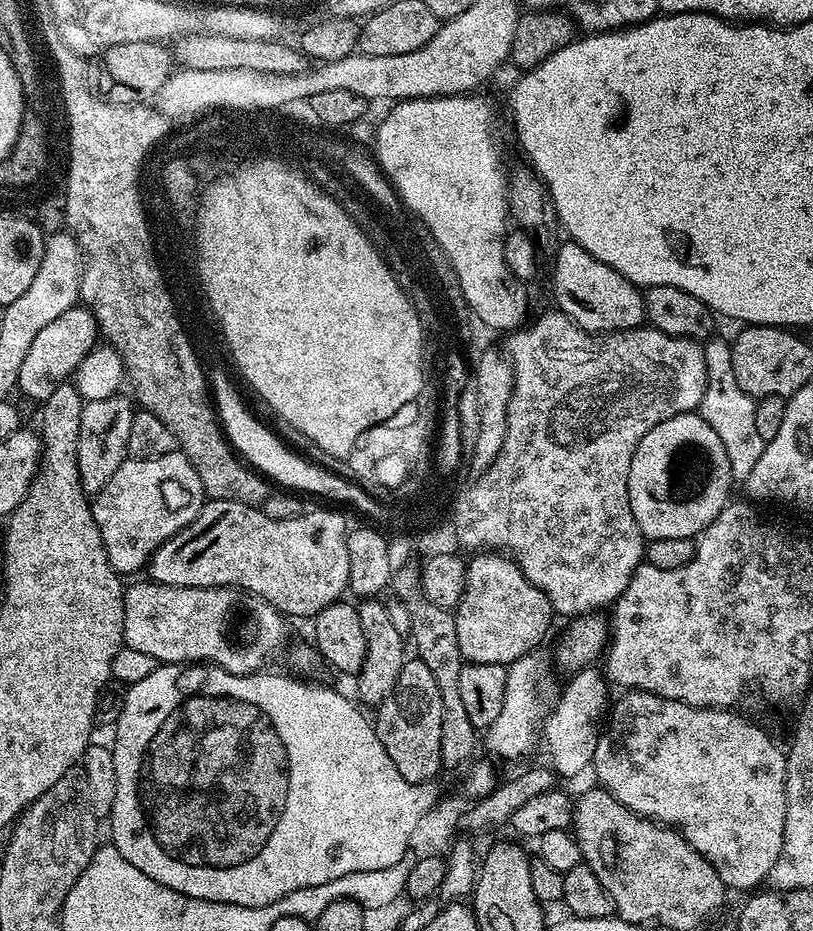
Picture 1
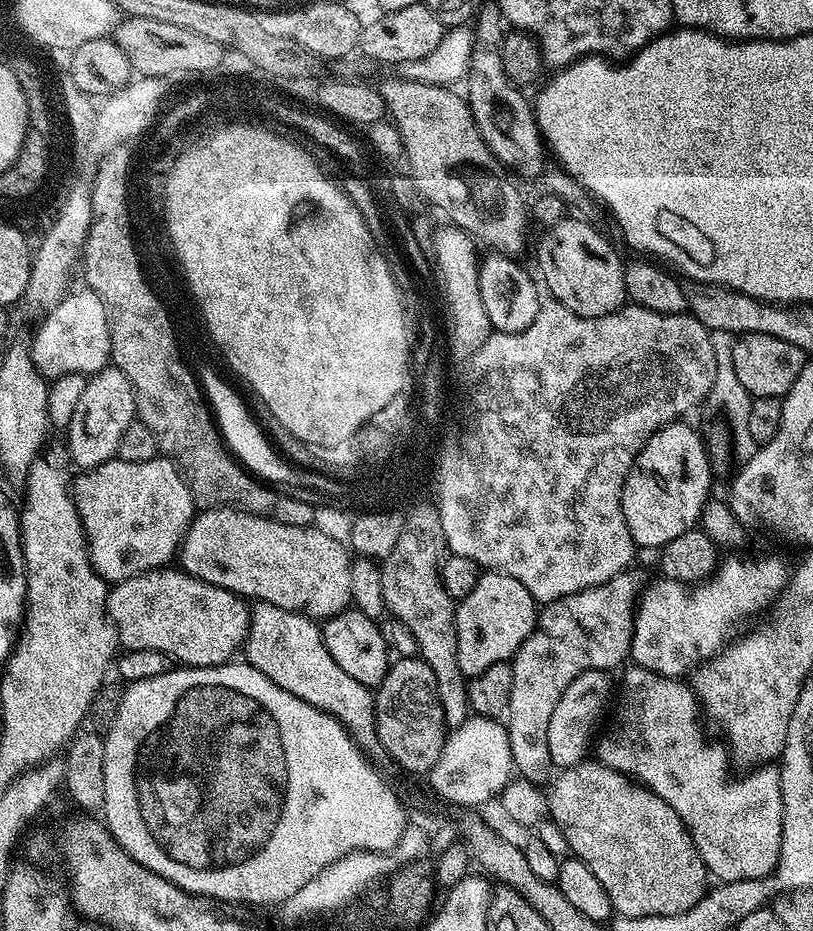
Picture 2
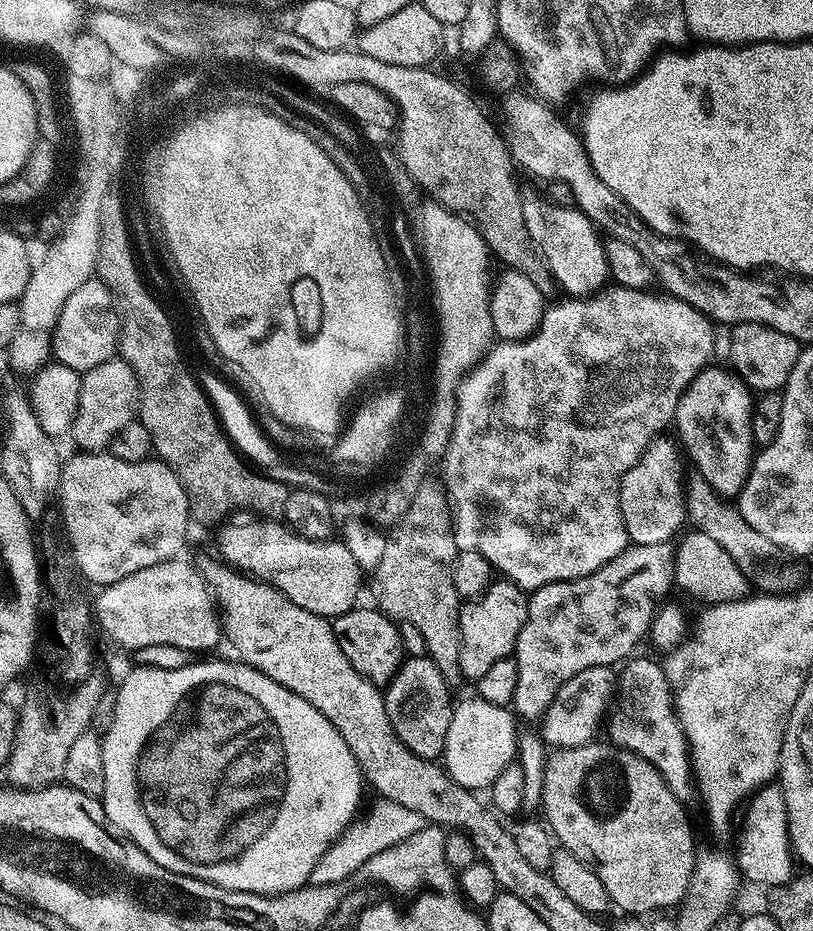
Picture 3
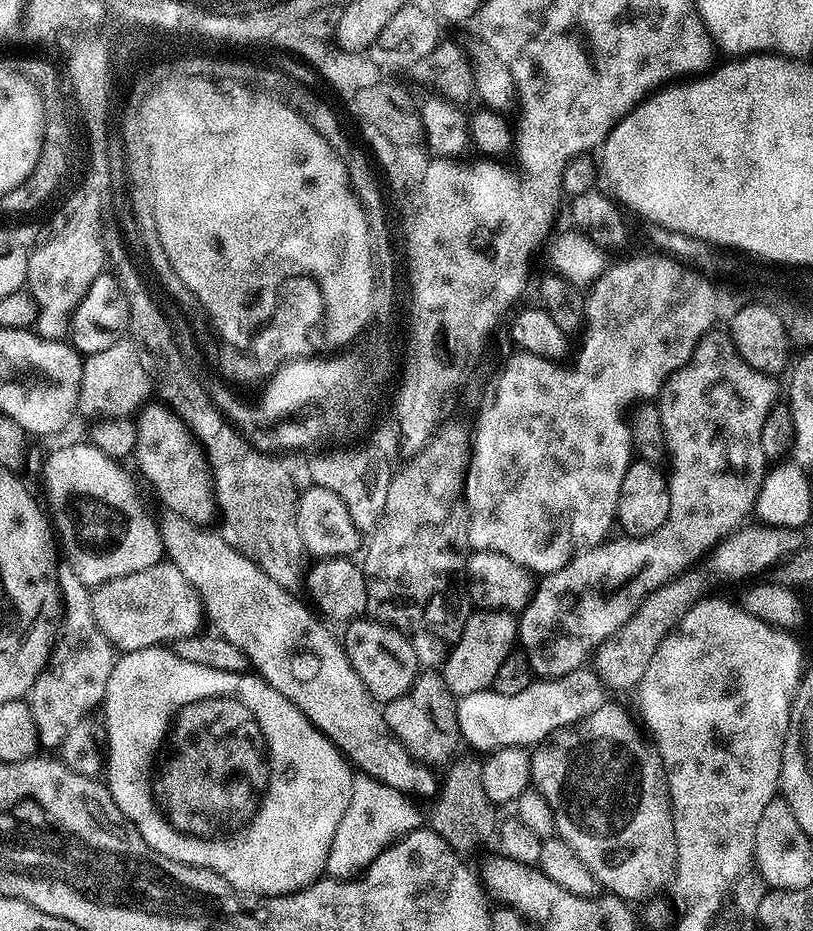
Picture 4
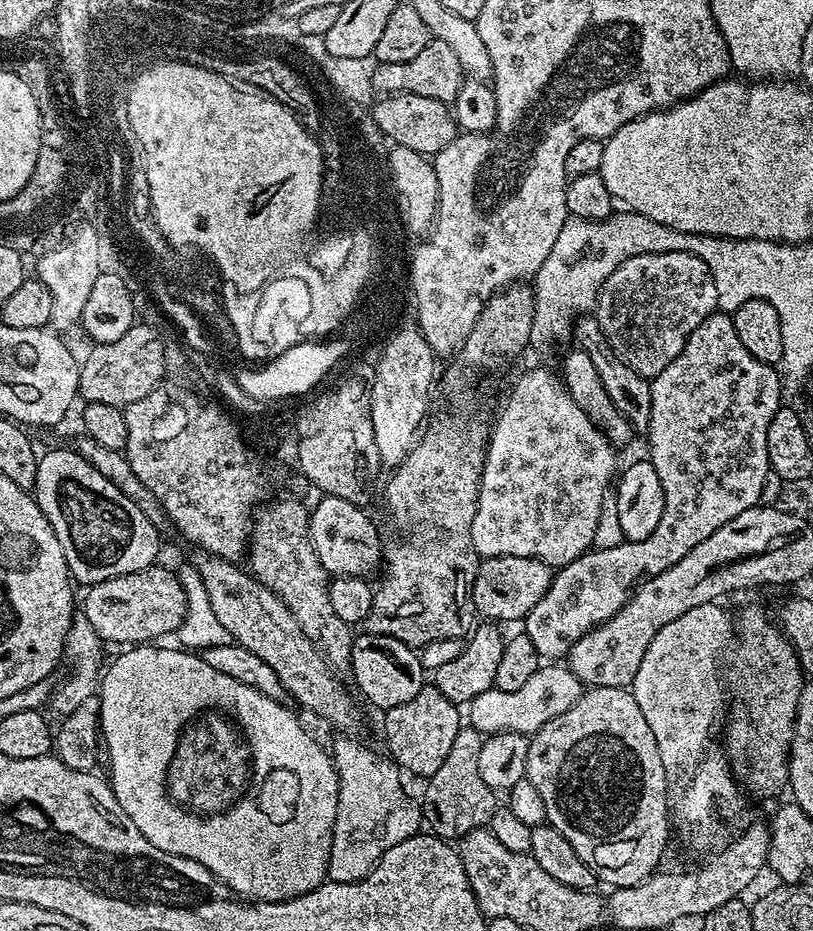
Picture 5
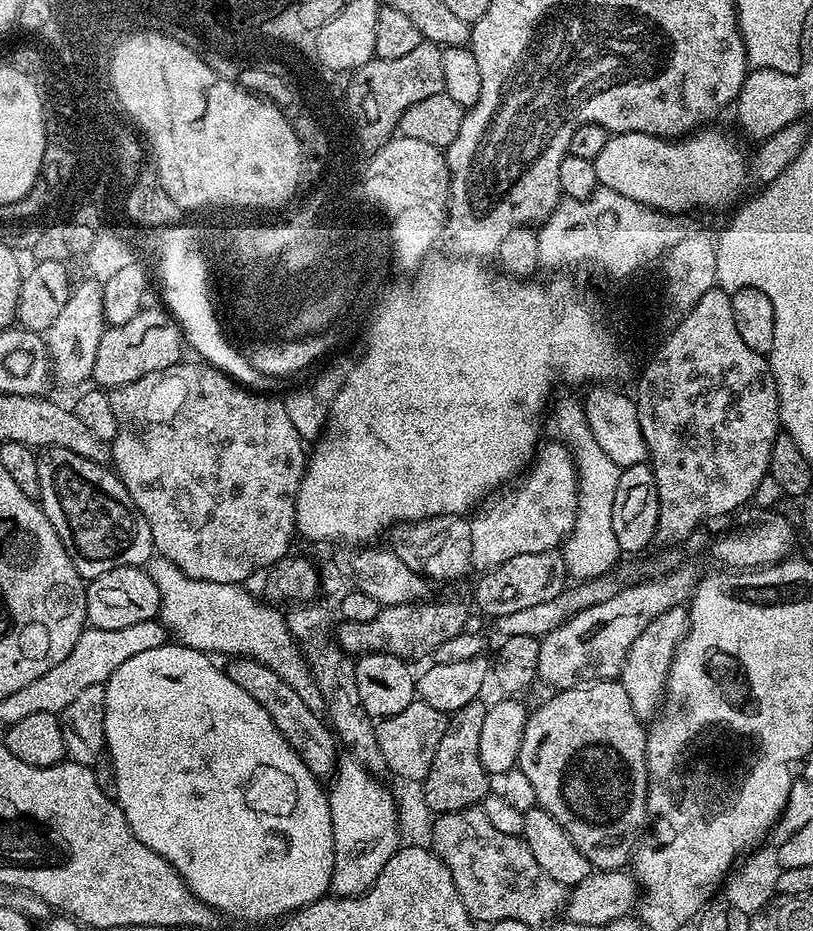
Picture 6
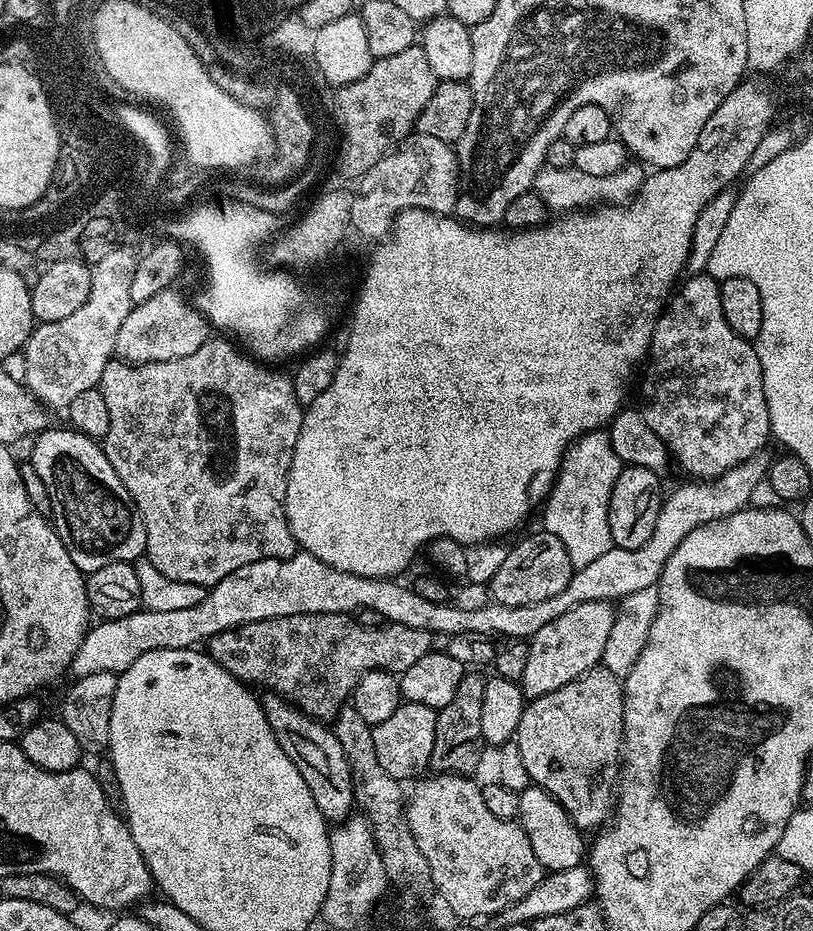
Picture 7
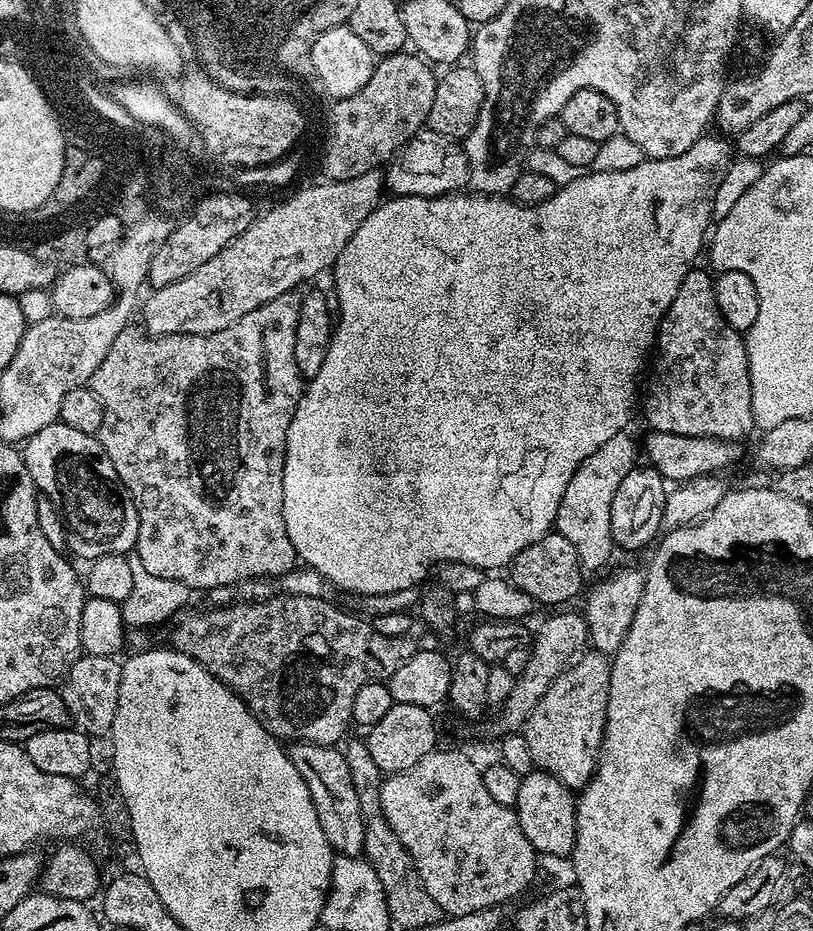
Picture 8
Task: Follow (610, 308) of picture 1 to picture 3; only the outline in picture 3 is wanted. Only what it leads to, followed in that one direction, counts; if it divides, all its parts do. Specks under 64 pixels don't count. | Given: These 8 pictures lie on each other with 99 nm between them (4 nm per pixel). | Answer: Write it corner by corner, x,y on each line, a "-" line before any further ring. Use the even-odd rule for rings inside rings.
524,198
521,204
530,238
552,272
555,283
561,289
564,287
569,297
590,296
609,283
609,253
604,253
604,244
600,241
601,233
585,212
581,212
577,207
558,206
548,198
544,200

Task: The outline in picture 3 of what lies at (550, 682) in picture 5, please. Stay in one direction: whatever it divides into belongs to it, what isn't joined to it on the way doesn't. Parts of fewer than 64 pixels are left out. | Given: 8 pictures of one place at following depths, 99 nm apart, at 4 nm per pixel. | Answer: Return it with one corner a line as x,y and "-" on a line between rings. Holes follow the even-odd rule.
602,666
582,670
582,674
576,674
574,678
570,678
565,685
561,686
557,696
543,712
544,725
540,728
541,734
539,733
543,743
553,749
573,748
593,743
597,739
596,731
599,728
601,731
606,713
613,703
617,679
617,673
612,668
-
479,698
464,700
455,705
452,710
452,729
448,732
446,746
442,757
443,767
446,769
452,781
458,786
469,790
487,789
502,774
504,767
513,763
518,752
518,737
516,738
517,717
507,707
499,704
491,704

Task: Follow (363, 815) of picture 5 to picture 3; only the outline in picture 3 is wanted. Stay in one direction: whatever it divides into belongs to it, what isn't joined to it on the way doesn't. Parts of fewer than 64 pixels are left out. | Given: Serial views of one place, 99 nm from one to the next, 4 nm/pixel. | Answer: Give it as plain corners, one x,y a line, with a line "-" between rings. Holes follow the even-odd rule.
383,798
375,802
377,804
364,817
361,815
353,819
340,837
333,844
329,844
326,854
318,858
318,866
314,866
311,883
333,884
347,880
355,874
358,866
374,858
374,854
382,854
382,850
410,838
410,834
426,827
422,814
414,814
414,810
406,810
406,806
398,806
398,802
390,802

